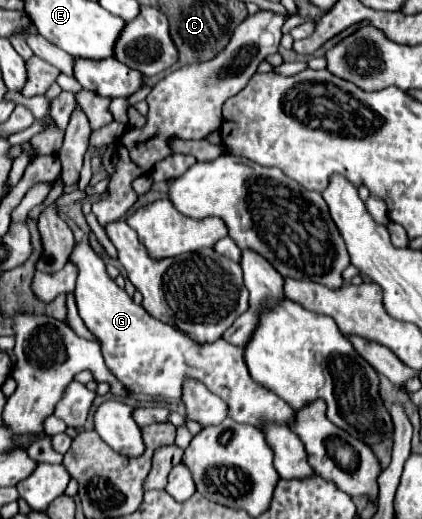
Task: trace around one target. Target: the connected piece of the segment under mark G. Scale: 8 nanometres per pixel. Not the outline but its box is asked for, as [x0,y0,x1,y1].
[69,242,295,428]

